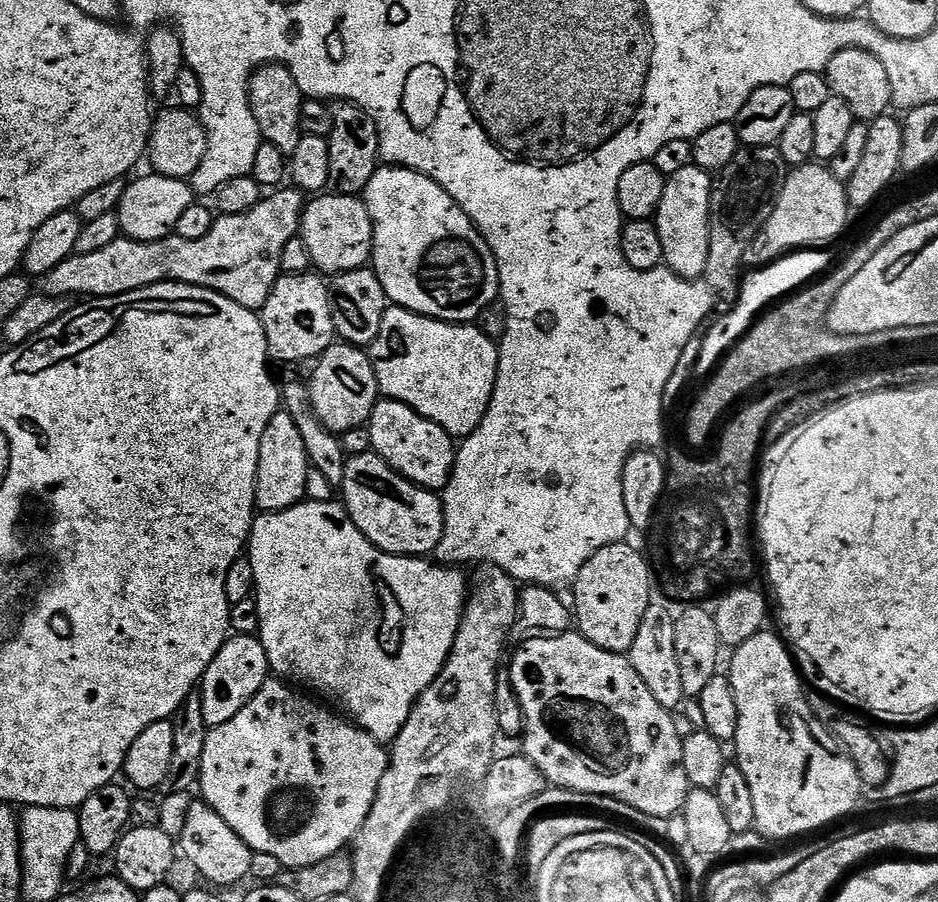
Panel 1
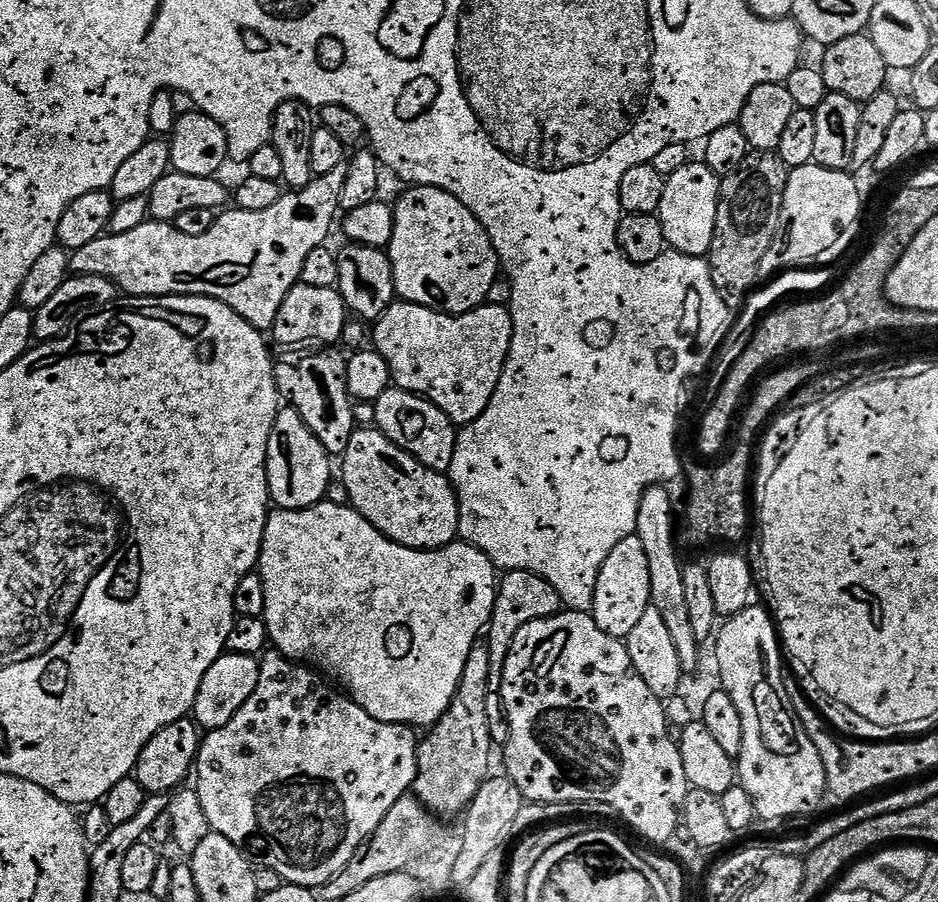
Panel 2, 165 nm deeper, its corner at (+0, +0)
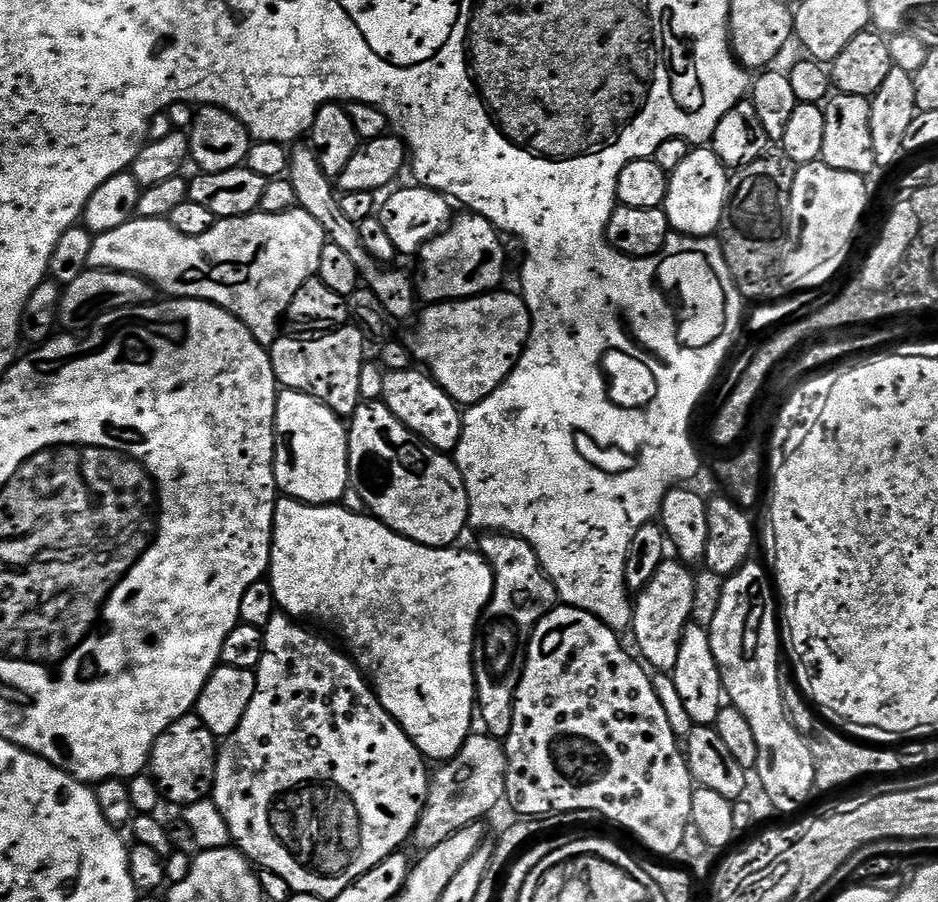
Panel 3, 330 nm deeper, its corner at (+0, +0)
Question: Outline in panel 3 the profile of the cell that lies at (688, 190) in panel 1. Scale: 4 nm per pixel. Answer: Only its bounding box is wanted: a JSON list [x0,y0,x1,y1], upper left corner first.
[664,146,730,237]

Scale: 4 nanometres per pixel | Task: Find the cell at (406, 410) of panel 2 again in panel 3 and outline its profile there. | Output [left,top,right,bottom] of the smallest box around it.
[382,366,464,454]

